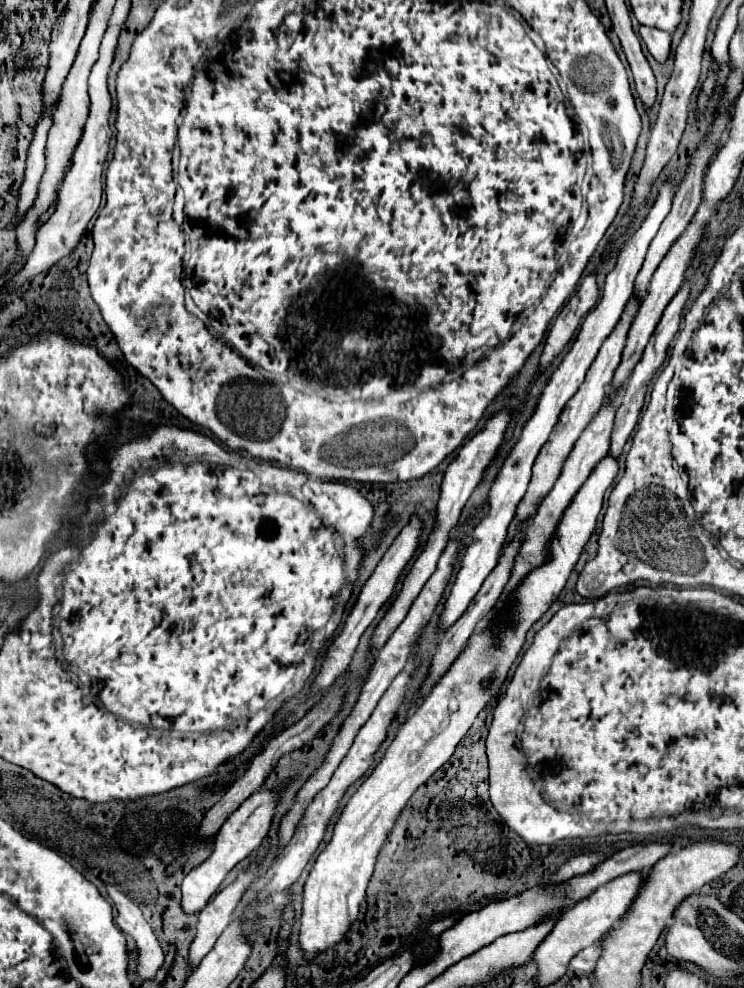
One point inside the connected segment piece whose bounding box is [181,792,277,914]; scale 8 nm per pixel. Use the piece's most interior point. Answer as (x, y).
(245, 829)

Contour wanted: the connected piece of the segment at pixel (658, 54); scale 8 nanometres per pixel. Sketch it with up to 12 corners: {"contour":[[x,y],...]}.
{"contour":[[639,26],[639,38],[657,62],[671,50],[671,34]]}

